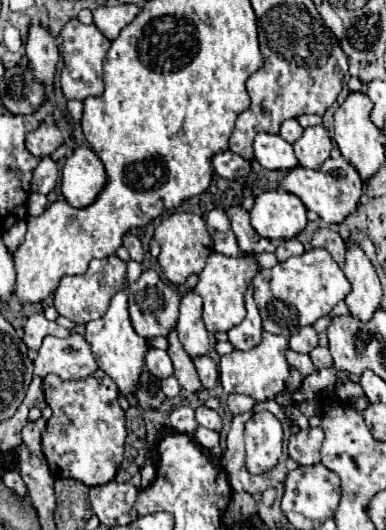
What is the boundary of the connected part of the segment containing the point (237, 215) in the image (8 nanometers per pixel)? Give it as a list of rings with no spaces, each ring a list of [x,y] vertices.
[[[229,206],[227,216],[231,220],[231,228],[233,234],[237,238],[237,244],[243,252],[253,252],[253,254],[261,254],[261,252],[275,252],[277,242],[263,238],[255,232],[255,228],[249,222],[249,212],[243,206]]]

